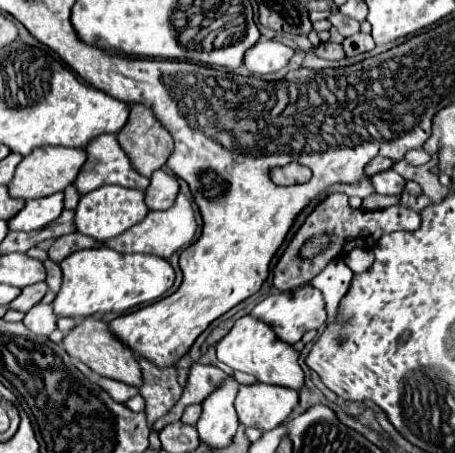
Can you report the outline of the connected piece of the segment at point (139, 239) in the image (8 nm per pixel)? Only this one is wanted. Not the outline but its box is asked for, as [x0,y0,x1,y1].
[105,193,197,259]

